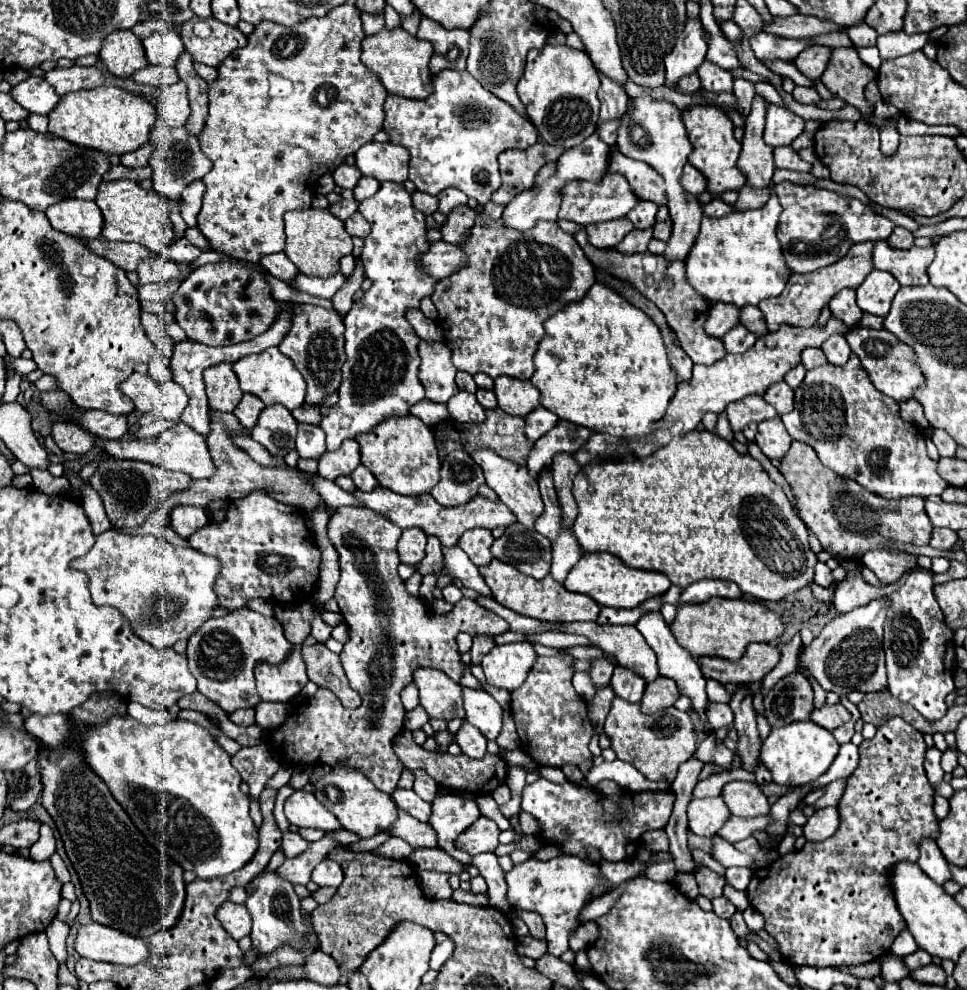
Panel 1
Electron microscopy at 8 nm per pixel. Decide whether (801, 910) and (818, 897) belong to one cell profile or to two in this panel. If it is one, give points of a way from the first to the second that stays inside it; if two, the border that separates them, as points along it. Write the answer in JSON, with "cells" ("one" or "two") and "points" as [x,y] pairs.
{"cells":"one","points":[[809,902]]}

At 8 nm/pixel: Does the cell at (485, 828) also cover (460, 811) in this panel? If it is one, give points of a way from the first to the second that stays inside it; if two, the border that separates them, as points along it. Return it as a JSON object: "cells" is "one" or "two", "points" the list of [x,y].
{"cells":"two","points":[[472,856],[467,852],[461,851],[456,846],[456,840],[482,814]]}

